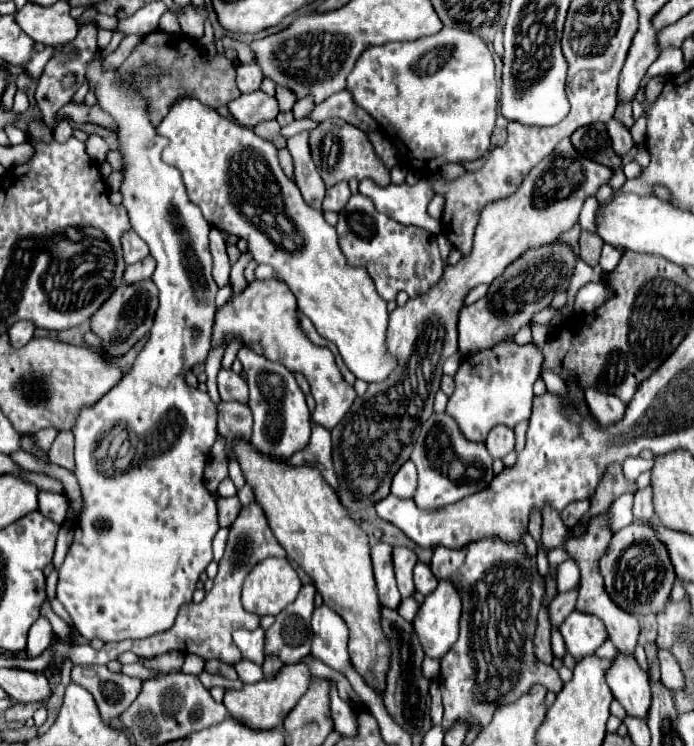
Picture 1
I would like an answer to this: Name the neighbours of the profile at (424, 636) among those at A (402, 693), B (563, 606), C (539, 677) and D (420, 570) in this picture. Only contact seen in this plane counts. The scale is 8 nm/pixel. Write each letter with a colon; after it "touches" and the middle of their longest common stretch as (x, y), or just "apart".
A: touches (418, 640)
B: apart
C: touches (459, 615)
D: touches (434, 589)

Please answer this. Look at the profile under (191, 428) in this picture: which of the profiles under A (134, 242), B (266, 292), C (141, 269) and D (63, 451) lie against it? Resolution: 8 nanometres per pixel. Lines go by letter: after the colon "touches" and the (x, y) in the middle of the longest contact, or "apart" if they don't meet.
A: touches (142, 239)
B: touches (211, 328)
C: touches (155, 265)
D: touches (73, 450)

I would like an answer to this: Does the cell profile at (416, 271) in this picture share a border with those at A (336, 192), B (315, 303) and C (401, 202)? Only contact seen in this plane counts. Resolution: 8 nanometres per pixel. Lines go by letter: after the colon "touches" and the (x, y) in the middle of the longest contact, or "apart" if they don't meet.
A: touches (345, 205)
B: touches (358, 266)
C: touches (392, 217)

